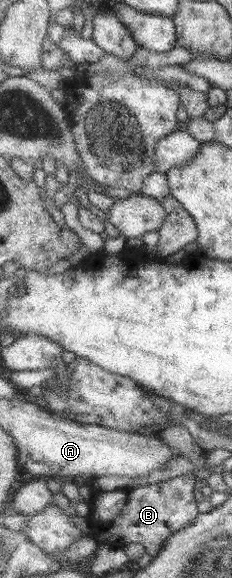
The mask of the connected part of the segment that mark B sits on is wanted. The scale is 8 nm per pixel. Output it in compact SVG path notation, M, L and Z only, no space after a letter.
M193 472L177 477L173 482L156 483L143 488L123 487L112 491L94 490L90 514L88 516L91 534L99 537L99 543L106 543L110 547L123 549L129 543L140 543L153 558L157 557L170 537L178 531L187 529L200 516L197 499L195 499L195 475Z

